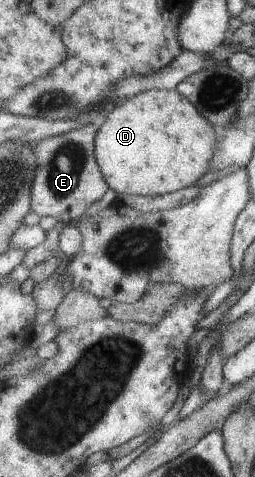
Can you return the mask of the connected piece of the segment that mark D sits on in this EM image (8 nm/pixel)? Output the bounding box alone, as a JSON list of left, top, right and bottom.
[96,89,217,195]

